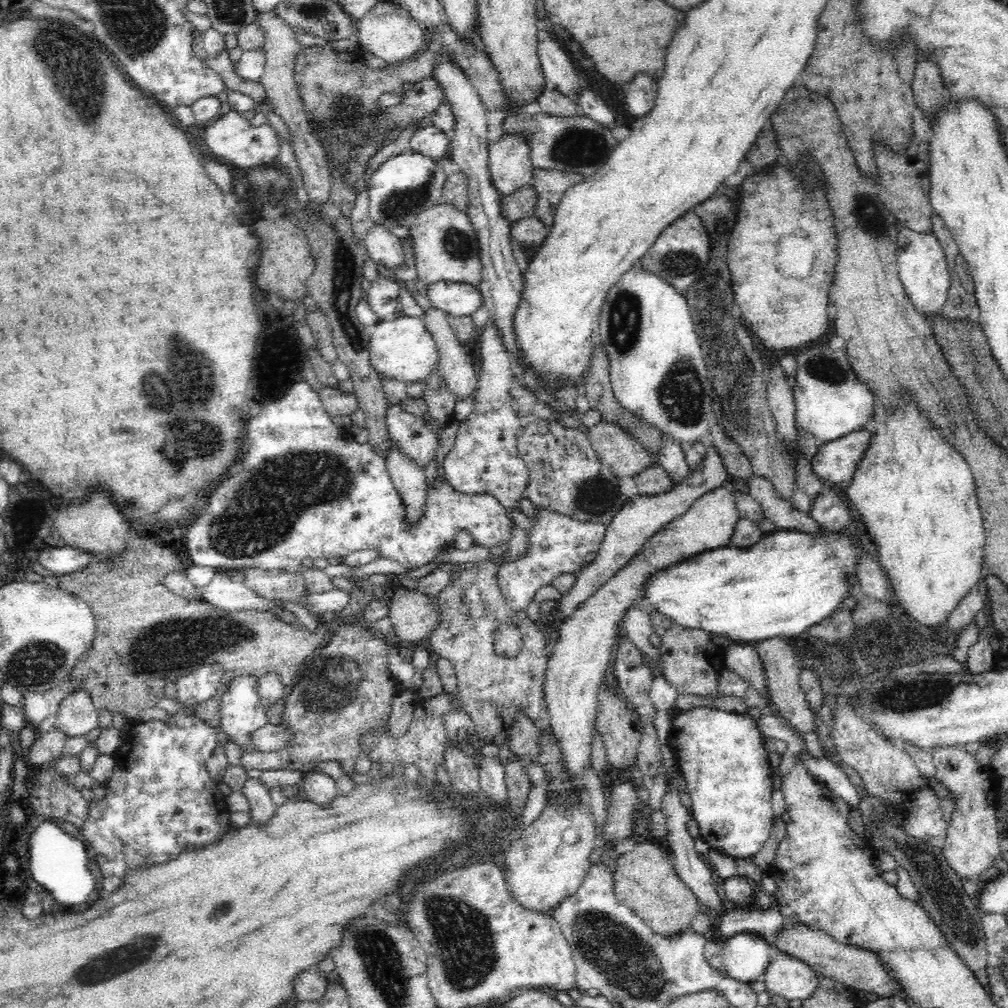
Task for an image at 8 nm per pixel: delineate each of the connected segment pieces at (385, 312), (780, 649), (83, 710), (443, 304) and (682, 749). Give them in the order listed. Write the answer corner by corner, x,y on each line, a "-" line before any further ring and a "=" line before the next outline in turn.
379,274
368,286
368,300
371,301
373,310
379,314
380,321
390,321
398,317
401,312
400,291
398,282
384,274
=
779,636
765,638
751,644
761,658
765,672
769,700
779,715
786,719
788,726
792,726
796,732
804,734
806,731
816,730
816,713
810,708
804,693
799,687
799,658
791,648
788,639
=
75,689
61,700
54,725
68,736
84,736
98,727
99,710
86,689
=
430,281
426,297
434,309
453,316
470,316
482,303
482,294
475,286
456,281
=
713,706
692,707
678,712
672,719
666,751
678,762
688,794
692,799
691,814
700,827
700,837
712,850
718,850
734,859
752,858
765,846
771,835
775,816
771,797
775,789
774,772
764,748
763,734
758,723
745,713
716,710

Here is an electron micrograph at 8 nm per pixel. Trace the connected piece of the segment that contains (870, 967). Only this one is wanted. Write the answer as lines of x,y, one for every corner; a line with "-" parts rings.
790,923
772,934
769,942
770,944
774,943
781,953
805,962
812,967
812,970
824,977
834,979
838,986
846,985
855,991
873,992
878,997
905,996
873,952
840,942
832,934
822,929
812,928
801,923

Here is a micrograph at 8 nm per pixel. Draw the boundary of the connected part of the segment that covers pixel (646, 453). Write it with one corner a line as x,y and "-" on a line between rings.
601,418
589,429
588,438
592,449
618,478
633,477
656,464
657,456
644,447
641,438
627,432
616,421

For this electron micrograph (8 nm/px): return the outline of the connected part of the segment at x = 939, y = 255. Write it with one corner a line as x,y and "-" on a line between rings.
901,227
896,244
900,280
912,304
923,315
939,312
947,302
954,275
940,239
934,235
934,231
918,232
916,229

